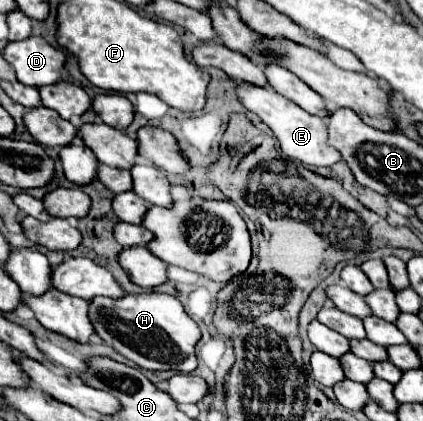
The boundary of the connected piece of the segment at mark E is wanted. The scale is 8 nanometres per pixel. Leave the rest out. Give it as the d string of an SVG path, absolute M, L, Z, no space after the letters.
M240 83L236 87L236 93L238 93L238 99L242 101L242 105L248 111L254 111L274 131L284 155L288 155L290 159L298 159L304 165L320 165L320 167L330 167L342 159L334 147L326 145L328 127L326 127L324 119L306 113L302 107L298 107L290 99L276 93L272 87L262 89L262 87L256 87L250 83Z

